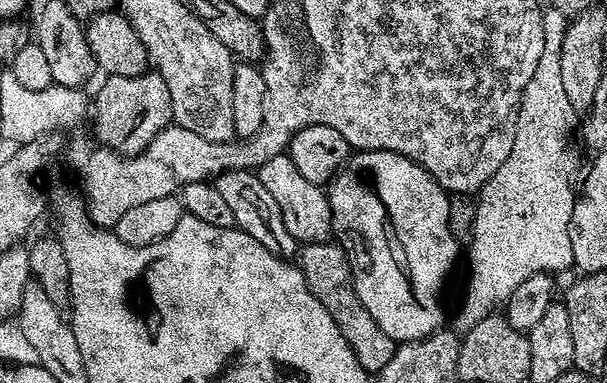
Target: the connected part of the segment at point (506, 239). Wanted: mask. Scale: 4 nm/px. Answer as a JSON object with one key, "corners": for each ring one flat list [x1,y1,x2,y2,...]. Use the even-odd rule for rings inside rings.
{"corners":[[566,17,564,20,557,20,557,24,547,24,547,30,543,30,543,56,539,56,539,65,535,68,535,76,531,76,531,81,527,83,527,88,521,97,521,107,515,128,515,144,511,144,511,153,508,154,507,160,503,160,503,164,499,164,499,172,495,172,495,176,491,176,491,180,487,180,487,184,481,187,479,197,476,199,477,211,473,221,473,236,467,243,467,249,469,249,469,283,465,286,465,299,462,300,461,307,458,308,457,315,454,316,453,323,451,323,453,333,458,336,471,332,471,328,475,328,475,324,479,324,479,320,483,320,500,307,497,306,500,302,501,305,508,303,511,292,515,292,515,288,519,288,519,284,523,284,523,280,527,280,532,274,548,274,558,272,557,270,570,269,573,266,568,230,571,224,575,185,573,186,572,178,573,158,569,155,569,150,565,145,569,142,569,133,572,130,574,133,575,127,578,125,579,114,573,109,571,100,567,100,567,91,563,88,563,72,559,65,559,52,563,48,563,36,567,32,569,24,570,19]]}

